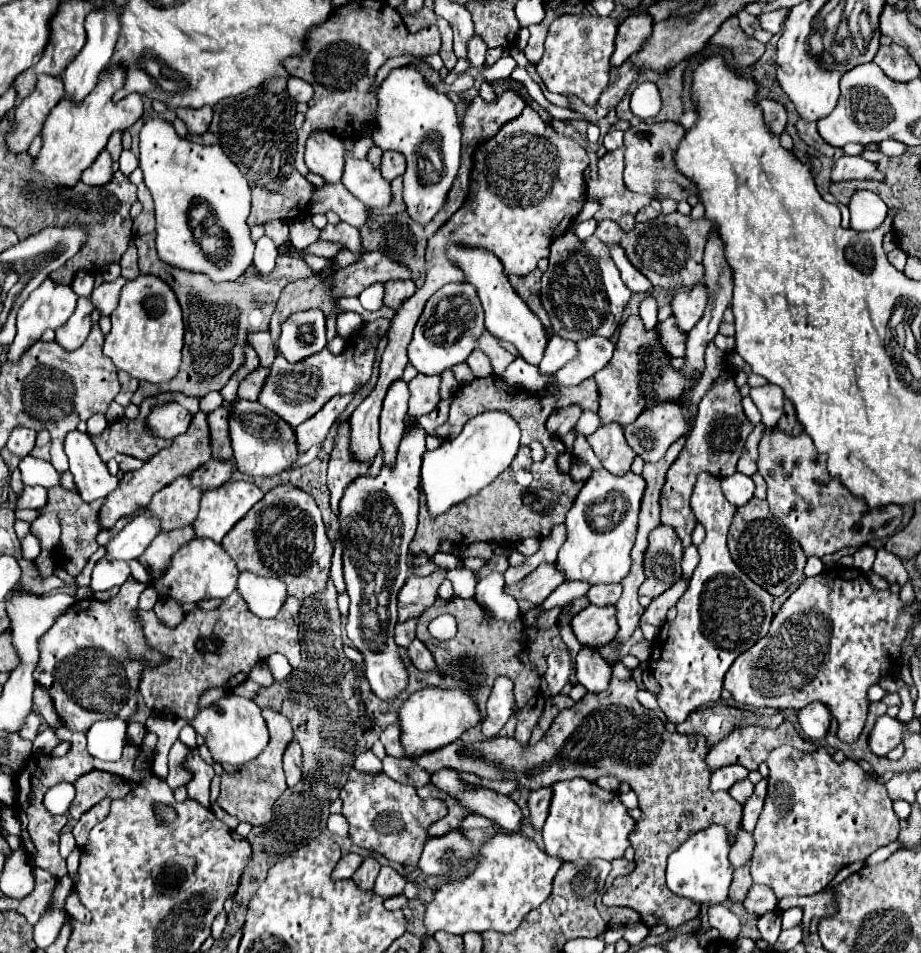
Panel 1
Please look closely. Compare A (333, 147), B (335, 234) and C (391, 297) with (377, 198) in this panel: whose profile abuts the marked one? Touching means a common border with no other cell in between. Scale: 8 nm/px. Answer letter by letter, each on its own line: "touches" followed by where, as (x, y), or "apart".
A: touches (344, 160)
B: apart
C: apart

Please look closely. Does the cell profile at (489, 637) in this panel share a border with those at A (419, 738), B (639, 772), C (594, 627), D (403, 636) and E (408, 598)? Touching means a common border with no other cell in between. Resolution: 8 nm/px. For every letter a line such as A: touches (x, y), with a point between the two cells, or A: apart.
A: touches (473, 696)
B: touches (505, 736)
C: apart
D: touches (415, 627)
E: touches (427, 607)

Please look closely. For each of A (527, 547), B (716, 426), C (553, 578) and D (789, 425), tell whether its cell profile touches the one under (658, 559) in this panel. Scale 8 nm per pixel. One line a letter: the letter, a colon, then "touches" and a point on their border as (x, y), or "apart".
A: apart
B: touches (675, 532)
C: apart
D: apart

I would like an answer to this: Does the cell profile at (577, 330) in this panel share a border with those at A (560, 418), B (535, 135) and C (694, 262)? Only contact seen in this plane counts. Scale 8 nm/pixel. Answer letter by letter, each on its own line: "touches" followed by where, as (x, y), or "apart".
A: apart
B: touches (553, 241)
C: touches (599, 239)

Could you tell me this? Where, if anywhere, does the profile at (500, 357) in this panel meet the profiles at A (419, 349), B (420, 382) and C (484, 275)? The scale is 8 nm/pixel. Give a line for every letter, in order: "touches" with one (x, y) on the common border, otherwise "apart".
A: touches (479, 337)
B: apart
C: touches (491, 334)

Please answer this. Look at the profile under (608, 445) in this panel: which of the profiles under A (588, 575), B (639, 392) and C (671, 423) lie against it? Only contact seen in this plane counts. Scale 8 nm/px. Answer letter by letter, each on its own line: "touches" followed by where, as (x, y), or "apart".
A: touches (615, 473)
B: touches (613, 422)
C: touches (627, 443)

